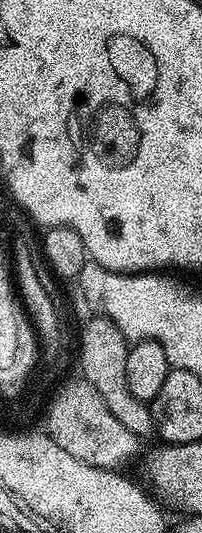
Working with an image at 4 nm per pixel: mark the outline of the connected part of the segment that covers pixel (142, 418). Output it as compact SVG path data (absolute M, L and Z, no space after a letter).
M95 315L94 320L90 320L82 328L82 366L80 372L87 376L91 385L104 398L104 406L112 410L112 415L125 426L126 429L132 430L132 434L139 438L145 436L153 437L154 416L150 413L150 404L137 400L128 388L128 374L126 373L126 363L130 349L128 341L124 334L111 320L104 316Z

